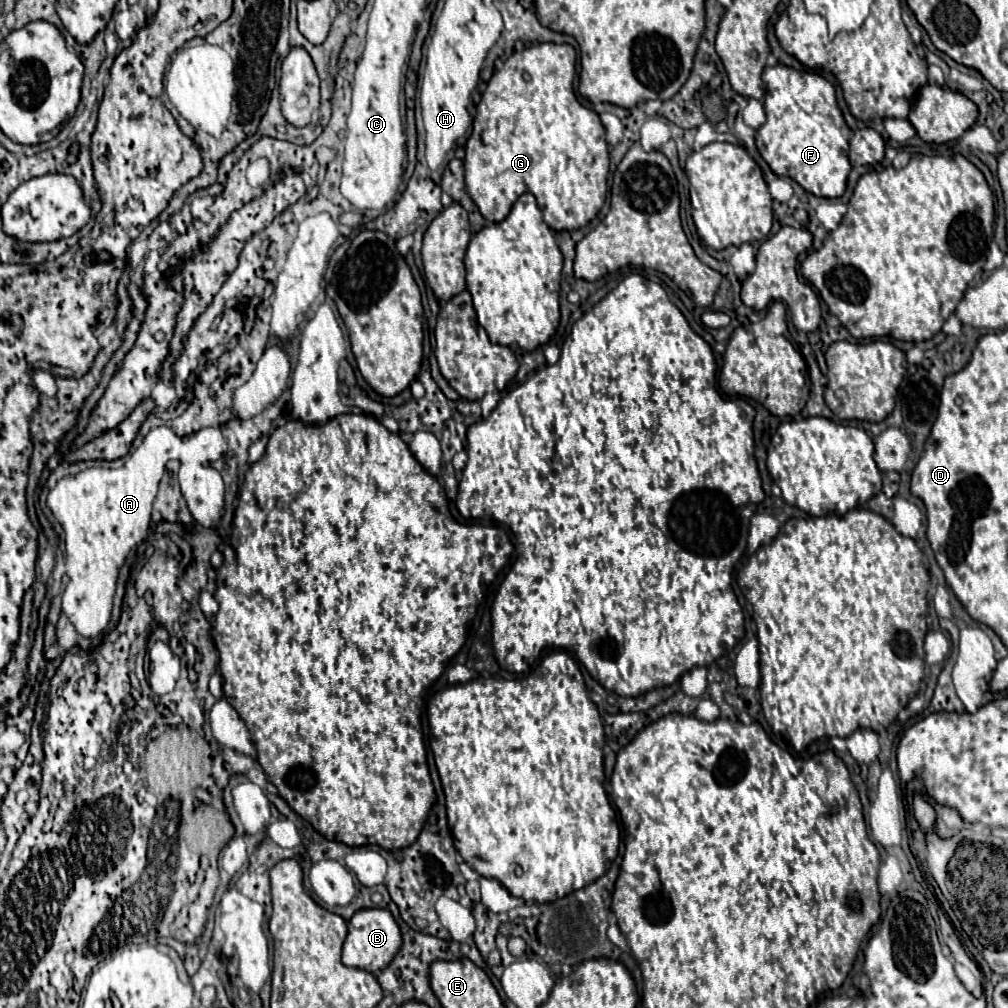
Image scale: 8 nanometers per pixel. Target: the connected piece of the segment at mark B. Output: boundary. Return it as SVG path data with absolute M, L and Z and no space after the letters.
M379 907L361 909L349 921L349 933L347 933L347 939L343 943L341 961L347 967L355 967L355 969L375 973L375 971L381 971L383 967L387 967L391 963L391 959L401 949L401 943L403 941L401 941L399 925L395 923L393 915L387 909L379 909Z

